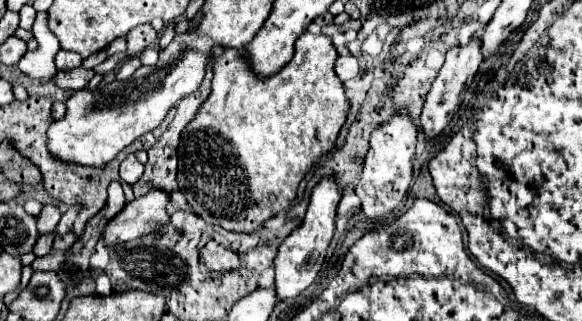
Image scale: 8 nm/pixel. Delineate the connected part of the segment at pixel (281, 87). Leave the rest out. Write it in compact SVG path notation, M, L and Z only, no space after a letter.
M304 32L300 40L296 40L296 54L290 64L268 80L258 80L252 74L244 62L244 50L228 50L214 60L212 96L196 120L188 124L188 130L184 130L178 148L178 186L198 216L230 232L254 234L266 220L296 200L298 184L310 168L334 148L338 132L350 112L344 84L334 72L336 60L338 52L332 40L324 34L316 36L310 32Z

